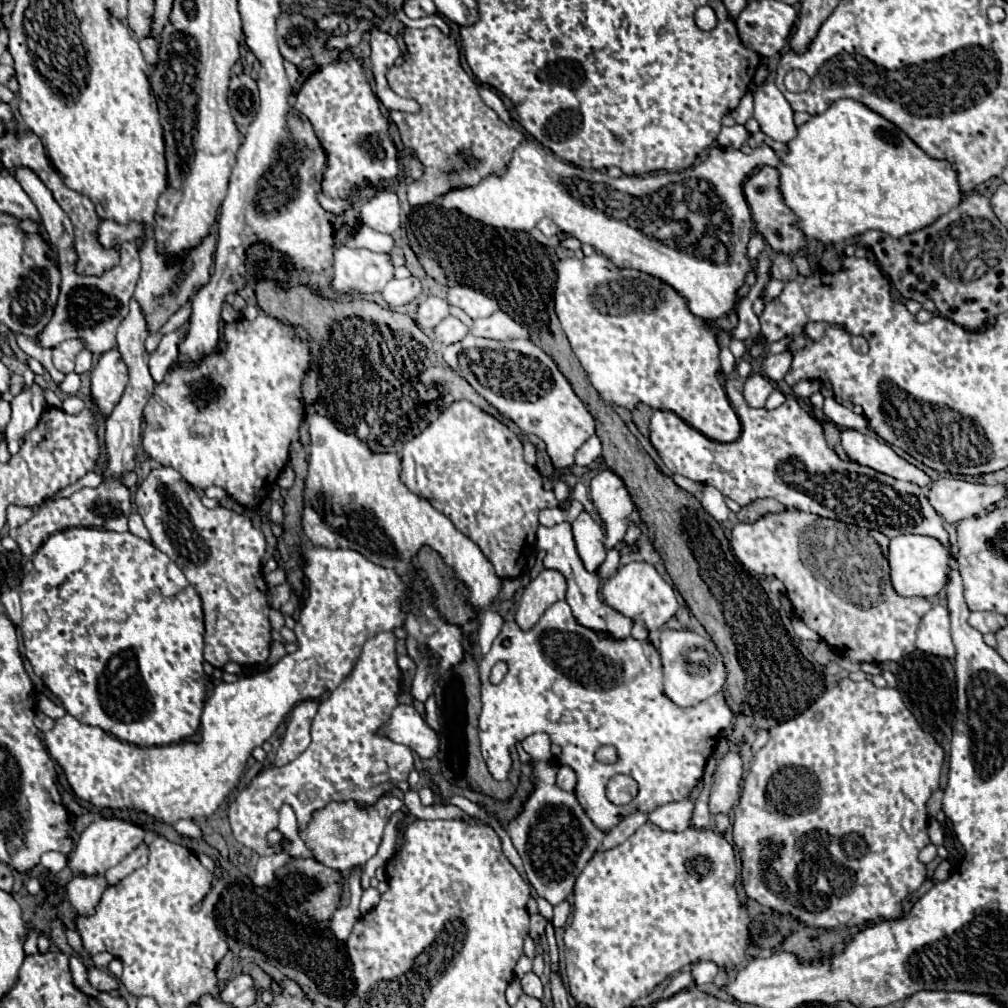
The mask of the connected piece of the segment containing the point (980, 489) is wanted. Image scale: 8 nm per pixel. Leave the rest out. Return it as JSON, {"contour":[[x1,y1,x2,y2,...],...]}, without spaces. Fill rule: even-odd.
{"contour":[[940,478,928,490,928,500,934,510,950,524,986,512,988,506,1000,502,1006,494,1002,484,972,484,962,478]]}

